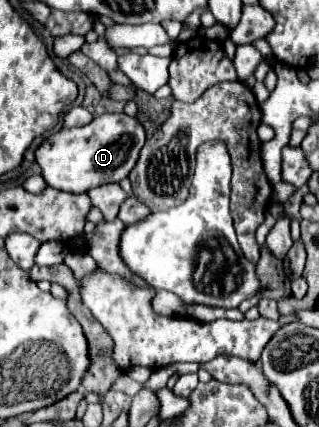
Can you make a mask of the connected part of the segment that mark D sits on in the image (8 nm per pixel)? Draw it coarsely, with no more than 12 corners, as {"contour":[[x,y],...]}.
{"contour":[[124,112],[62,128],[36,150],[50,188],[124,180],[144,126]]}

